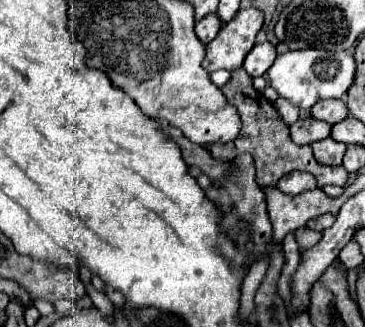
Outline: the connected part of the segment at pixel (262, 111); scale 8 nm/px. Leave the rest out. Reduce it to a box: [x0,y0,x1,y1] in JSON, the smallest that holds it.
[205,68,349,188]

